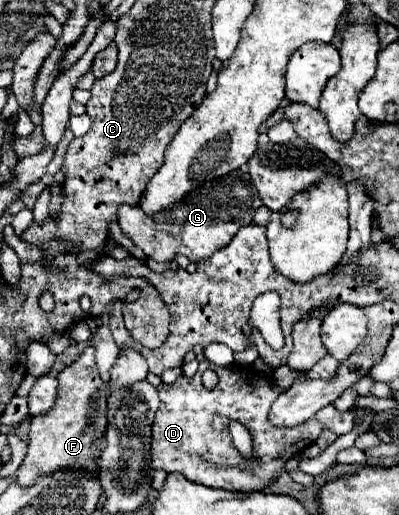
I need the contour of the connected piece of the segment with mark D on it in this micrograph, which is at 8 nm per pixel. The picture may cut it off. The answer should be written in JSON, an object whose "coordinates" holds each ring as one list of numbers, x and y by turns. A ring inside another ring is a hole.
{"coordinates":[[207,360,199,364,195,376,181,376,173,384,157,386,161,406,153,420,153,440,151,440,151,468,161,468,165,472,181,472,187,480,203,484,209,488,249,492,265,490,277,474,285,470,285,462,301,454,303,448,313,444,321,430,331,430,337,436,353,430,353,412,337,412,333,404,325,406,315,414,313,420,295,428,277,428,267,420,267,413,275,398,283,388,269,376,255,372,245,366,215,366],[205,370,215,370,219,384,215,390,205,390,201,386,201,374],[239,420,253,438,253,458,237,458,237,448,229,436,229,422]]}

